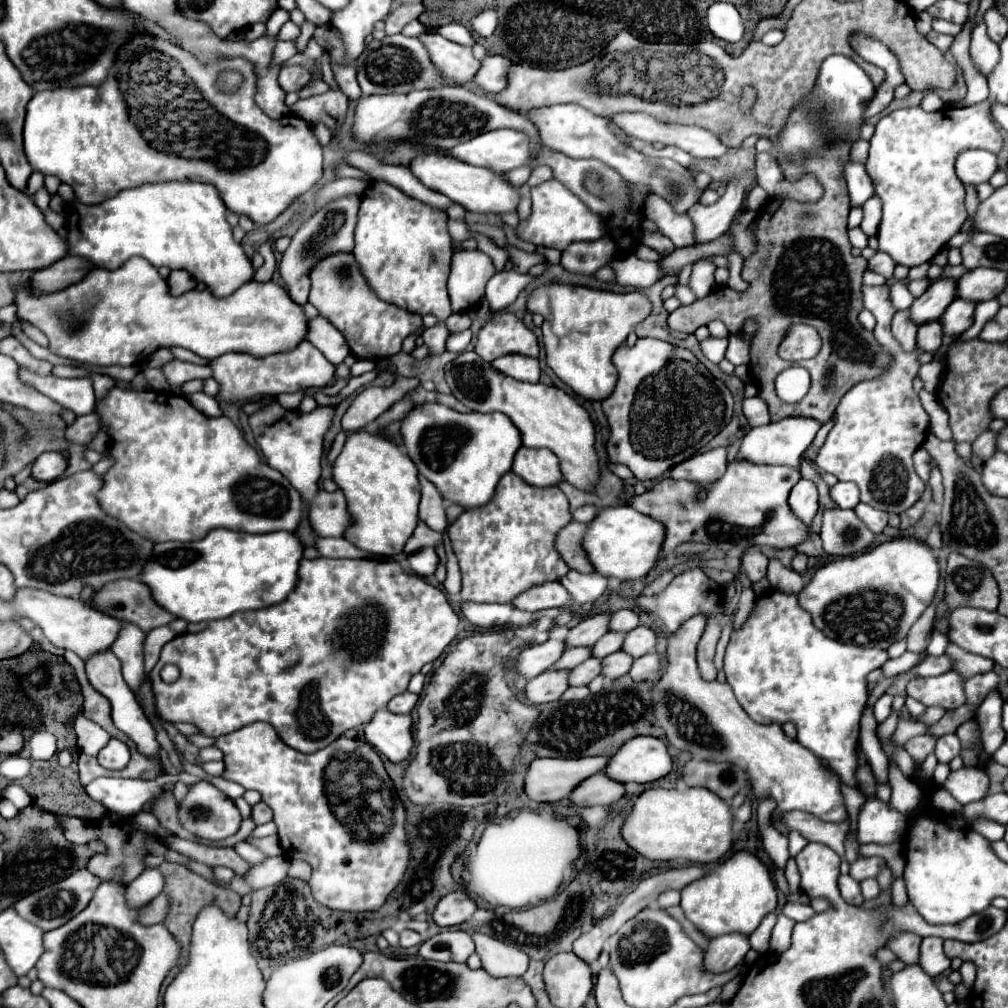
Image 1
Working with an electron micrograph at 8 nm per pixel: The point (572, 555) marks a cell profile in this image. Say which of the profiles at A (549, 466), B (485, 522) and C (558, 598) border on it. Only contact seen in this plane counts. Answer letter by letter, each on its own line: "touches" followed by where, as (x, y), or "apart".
A: apart
B: touches (556, 549)
C: apart

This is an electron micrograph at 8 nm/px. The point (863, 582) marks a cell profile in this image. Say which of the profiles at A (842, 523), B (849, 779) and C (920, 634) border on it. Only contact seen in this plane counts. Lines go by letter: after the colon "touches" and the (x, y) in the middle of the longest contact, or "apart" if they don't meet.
A: touches (852, 555)
B: touches (829, 636)
C: touches (924, 609)

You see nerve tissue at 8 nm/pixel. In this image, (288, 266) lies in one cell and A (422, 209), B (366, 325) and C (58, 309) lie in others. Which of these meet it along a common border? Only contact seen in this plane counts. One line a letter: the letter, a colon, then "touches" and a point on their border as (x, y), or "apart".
A: touches (356, 223)
B: touches (316, 265)
C: touches (290, 295)

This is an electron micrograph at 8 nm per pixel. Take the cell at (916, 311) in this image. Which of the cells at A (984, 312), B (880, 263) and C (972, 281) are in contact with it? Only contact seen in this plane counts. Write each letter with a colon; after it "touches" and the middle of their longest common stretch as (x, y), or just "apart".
A: apart
B: apart
C: touches (953, 288)

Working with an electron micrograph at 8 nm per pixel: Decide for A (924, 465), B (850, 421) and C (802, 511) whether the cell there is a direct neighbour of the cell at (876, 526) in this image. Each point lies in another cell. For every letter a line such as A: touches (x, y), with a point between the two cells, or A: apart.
A: apart
B: touches (874, 506)
C: apart

